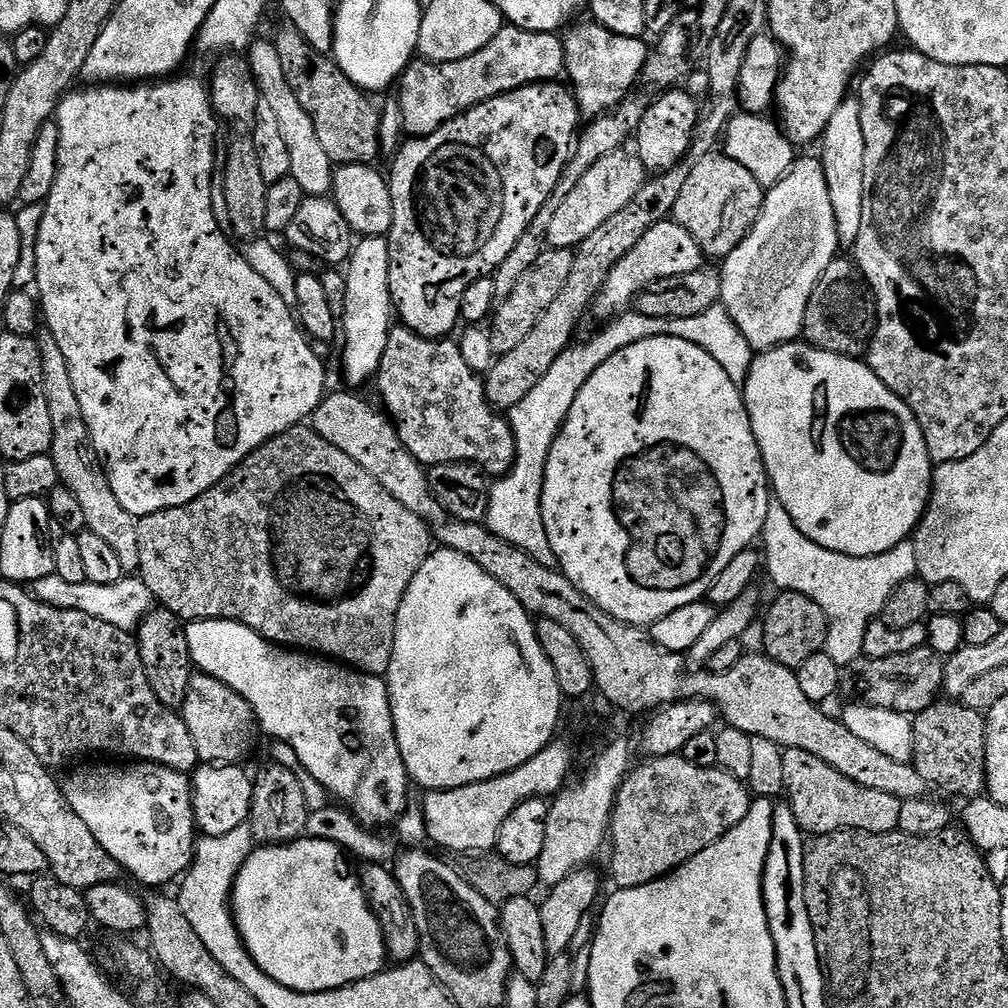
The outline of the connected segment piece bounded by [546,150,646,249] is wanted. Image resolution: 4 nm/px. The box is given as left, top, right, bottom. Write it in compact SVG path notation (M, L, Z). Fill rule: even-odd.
M628 150L612 152L609 156L603 156L586 174L582 174L582 182L574 186L574 191L566 197L566 202L558 206L554 218L550 218L550 230L546 241L548 248L575 249L583 240L590 238L602 222L614 218L618 210L628 203L643 186L646 173L640 157ZM629 152L629 153L628 153Z

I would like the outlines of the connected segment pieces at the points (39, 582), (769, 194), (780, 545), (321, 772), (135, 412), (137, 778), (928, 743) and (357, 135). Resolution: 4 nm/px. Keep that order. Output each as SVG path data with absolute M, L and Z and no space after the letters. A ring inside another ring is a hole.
M132 574L125 575L124 579L118 582L110 582L110 586L102 586L89 580L66 582L66 578L61 576L47 576L36 580L34 595L38 602L46 606L54 606L58 610L78 610L82 614L90 614L90 618L98 618L98 622L118 626L118 630L130 633L135 633L144 617L154 608L150 590L143 580Z
M801 155L786 176L767 189L764 210L756 224L746 239L729 256L723 257L724 268L719 269L722 278L720 299L730 318L734 318L734 326L742 330L753 350L757 353L768 352L801 339L810 294L814 294L826 266L837 259L839 252L836 251L841 251L841 248L838 222L834 218L834 205L830 202L830 186L827 185L823 163L817 157L815 160L812 156Z
M775 498L768 501L762 544L763 540L762 560L766 565L766 576L768 572L769 578L777 584L777 589L806 594L806 598L810 598L810 602L818 602L818 606L822 606L828 619L828 637L824 643L823 652L830 658L834 658L834 662L841 670L850 662L854 662L864 655L866 626L870 626L870 622L883 613L890 594L894 594L894 590L898 586L902 586L902 582L916 576L916 559L911 539L906 539L888 552L877 556L838 554L834 550L826 550L822 546L818 546L818 542L810 542L810 538L806 538L806 534L802 534L802 530L798 530L798 526L794 526L794 518L790 518L790 514L786 514L786 506L782 506L782 502Z
M194 620L185 627L186 646L190 646L190 658L193 665L203 675L214 678L218 682L222 682L226 686L230 686L230 690L234 690L242 697L245 702L252 708L252 712L256 716L256 722L261 733L264 732L268 738L272 740L281 740L290 744L291 749L298 754L299 761L307 770L313 774L314 778L322 784L333 797L336 796L341 805L347 806L352 815L354 815L365 828L371 830L384 830L387 824L395 825L397 821L404 815L404 808L407 806L407 792L410 787L410 777L406 766L402 762L402 754L398 750L398 738L394 730L394 722L392 721L392 707L390 706L390 698L388 697L388 685L379 676L367 676L364 672L357 672L355 668L350 668L346 664L339 663L331 658L325 658L319 654L309 654L303 650L293 650L285 648L278 644L272 644L268 640L263 640L258 633L250 630L246 626L242 626L233 620Z
M176 74L171 78L161 79L159 82L140 82L135 86L84 86L81 87L81 92L72 90L60 99L54 120L58 126L58 174L54 178L54 186L50 190L48 199L43 203L44 213L36 244L37 276L34 288L36 292L40 291L38 305L43 323L46 325L46 331L54 338L54 342L58 342L58 350L62 350L62 354L66 358L66 366L70 366L70 379L74 382L74 394L78 394L78 403L82 405L82 418L86 418L92 445L98 454L100 463L104 465L104 473L110 482L110 490L114 490L118 502L122 502L122 506L126 506L126 510L130 510L130 514L137 518L149 516L167 508L186 506L186 502L194 502L194 498L206 494L206 490L210 490L219 480L230 475L250 453L258 450L258 446L262 446L270 438L296 427L297 424L305 423L311 417L312 411L324 401L326 395L324 364L320 361L319 354L311 348L313 345L310 343L309 337L305 336L304 329L300 327L294 315L293 305L282 302L282 297L273 290L270 282L265 282L255 270L250 270L250 262L246 262L243 251L233 243L229 233L221 228L218 218L214 214L212 171L215 168L217 171L218 168L218 152L216 156L218 117L212 111L212 97L208 95L208 84L200 81L196 76L180 75Z
M96 762L93 768L80 768L73 776L63 777L62 787L66 802L90 826L90 834L98 838L102 850L120 864L136 880L144 884L168 884L179 881L192 864L198 829L192 809L192 782L185 773L170 770L161 764L143 762Z
M937 702L915 713L912 729L916 745L912 763L929 786L952 788L964 798L979 797L988 783L986 746L988 720L985 713L970 710L963 702ZM948 703L948 704L944 704Z
M281 23L274 35L278 59L286 74L286 82L294 90L302 110L310 114L314 131L318 133L320 145L326 150L333 165L372 164L376 155L381 155L380 112L371 104L363 88L350 82L331 55L316 52L293 24Z

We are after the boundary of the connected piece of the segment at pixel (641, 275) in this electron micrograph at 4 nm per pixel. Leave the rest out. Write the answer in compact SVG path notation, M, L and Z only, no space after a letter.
M671 218L658 222L658 226L646 230L642 242L638 242L638 246L634 246L634 250L630 250L630 254L626 254L626 258L622 258L618 266L614 266L610 278L606 278L602 290L596 296L596 302L590 309L591 315L615 318L629 311L636 297L646 291L649 284L662 278L674 278L678 274L690 274L705 267L705 264L704 251L700 249L690 230L686 230Z

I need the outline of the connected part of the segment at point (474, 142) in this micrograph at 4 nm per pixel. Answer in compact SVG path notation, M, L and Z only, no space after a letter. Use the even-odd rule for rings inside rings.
M560 82L528 84L524 88L482 102L478 106L474 106L469 112L463 112L461 116L455 116L453 120L446 122L434 134L408 138L401 143L394 156L396 161L392 164L392 176L390 172L387 177L390 198L392 199L392 229L389 230L386 239L390 250L392 307L403 327L414 330L427 340L451 337L456 324L461 323L460 307L466 286L478 282L483 276L491 276L498 265L506 262L506 258L514 250L518 238L522 238L522 234L526 234L530 222L534 222L538 210L542 210L546 198L550 198L554 186L560 181L564 167L568 165L568 158L574 151L574 141L577 139L578 129L582 124L580 108L576 105L576 97L565 85L564 88Z

